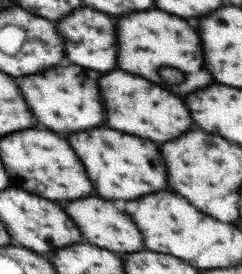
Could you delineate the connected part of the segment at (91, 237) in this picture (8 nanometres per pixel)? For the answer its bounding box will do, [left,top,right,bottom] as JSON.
[65,197,141,253]

